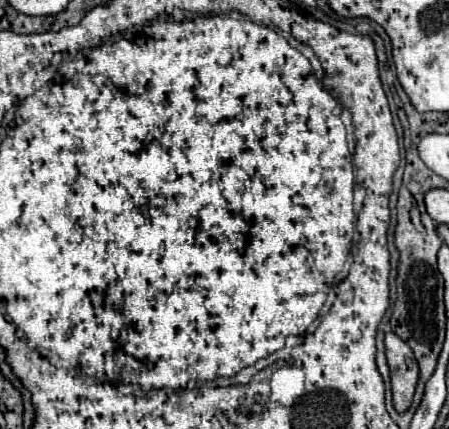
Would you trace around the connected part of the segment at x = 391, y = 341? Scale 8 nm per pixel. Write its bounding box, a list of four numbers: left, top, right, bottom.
[384,332,418,412]

